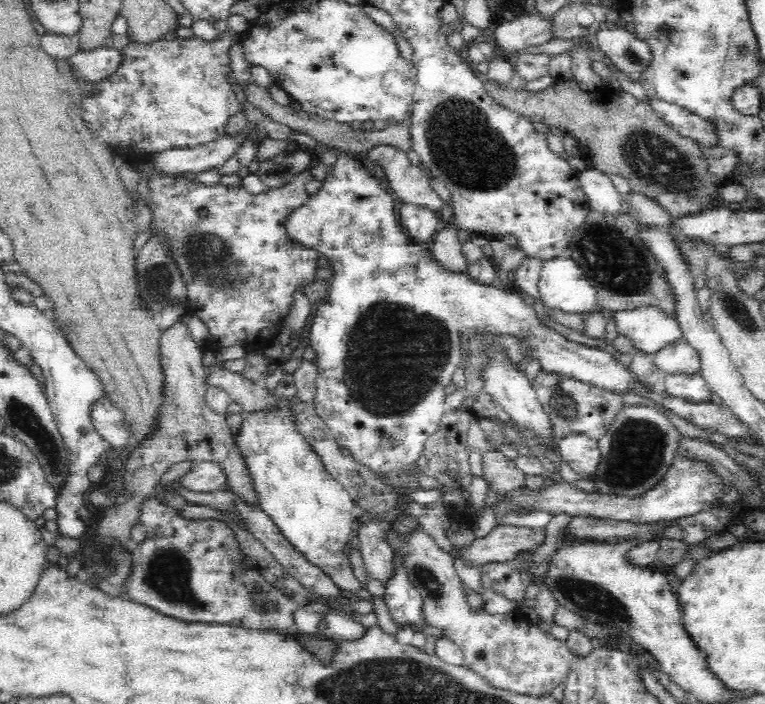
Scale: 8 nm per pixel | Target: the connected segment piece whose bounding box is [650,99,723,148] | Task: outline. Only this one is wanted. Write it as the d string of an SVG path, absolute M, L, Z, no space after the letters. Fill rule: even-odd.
M653 99L650 103L657 115L680 136L692 139L706 148L721 146L723 143L713 121L702 118L683 106L664 100Z

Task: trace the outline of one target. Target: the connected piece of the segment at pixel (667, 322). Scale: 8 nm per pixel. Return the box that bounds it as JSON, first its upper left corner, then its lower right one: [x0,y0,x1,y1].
[606,308,682,354]

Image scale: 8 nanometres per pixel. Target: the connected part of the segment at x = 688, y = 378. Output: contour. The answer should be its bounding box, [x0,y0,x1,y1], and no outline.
[661,372,711,400]

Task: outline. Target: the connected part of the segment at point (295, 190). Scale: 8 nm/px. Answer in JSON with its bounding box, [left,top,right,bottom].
[145,170,318,351]

